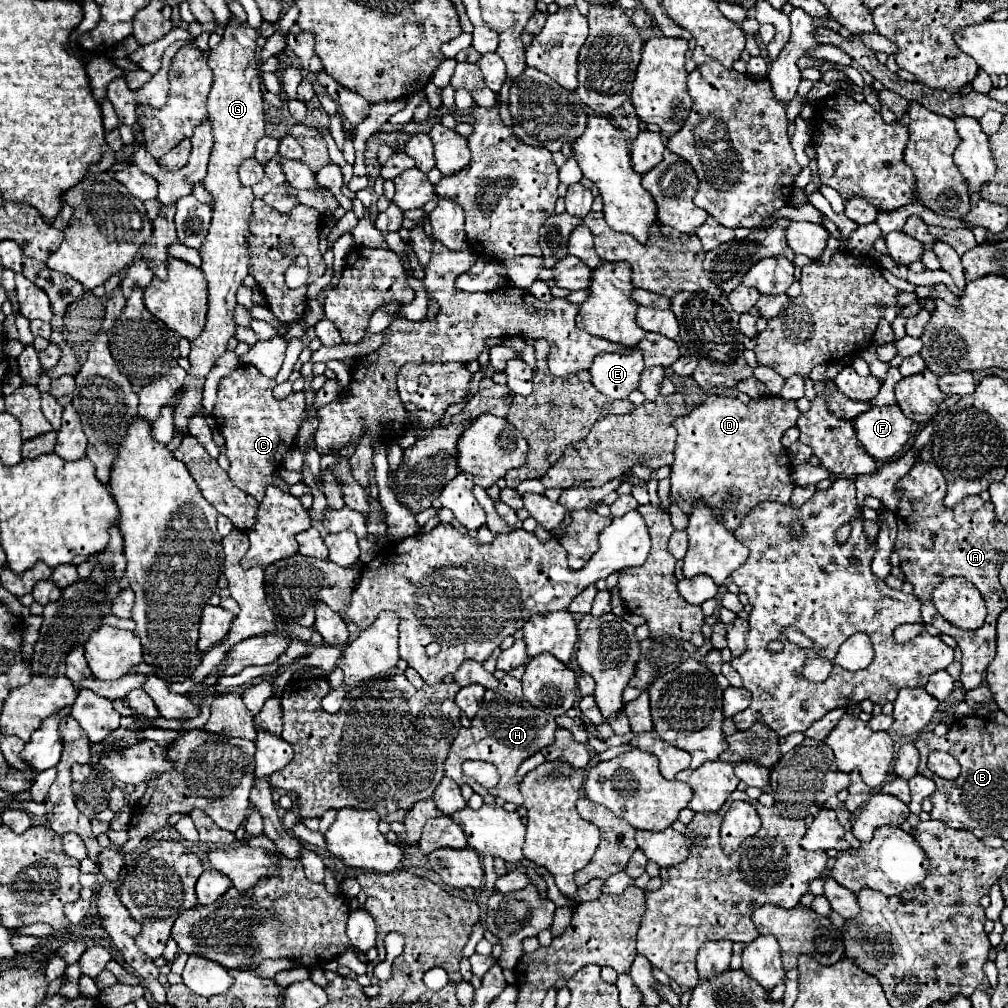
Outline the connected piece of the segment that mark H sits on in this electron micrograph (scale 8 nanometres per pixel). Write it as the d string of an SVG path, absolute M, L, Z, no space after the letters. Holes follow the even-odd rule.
M486 690L486 700L482 702L478 716L472 718L472 726L468 730L460 730L456 740L450 746L450 754L446 758L446 776L450 776L452 780L456 780L456 784L468 784L472 786L472 790L480 796L492 794L504 802L514 802L516 806L522 804L522 794L518 790L518 784L514 780L514 772L516 768L530 758L532 754L540 752L542 748L550 746L554 742L554 732L556 732L556 720L552 716L546 716L544 712L540 712L538 708L534 708L530 702L526 700L496 700L490 696L496 696L492 690ZM464 760L484 760L490 762L498 768L500 774L500 782L496 788L482 788L478 782L474 782L472 778L466 778L462 774L462 762Z

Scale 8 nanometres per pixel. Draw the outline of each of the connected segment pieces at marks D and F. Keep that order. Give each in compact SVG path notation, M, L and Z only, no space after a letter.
M708 396L686 418L674 420L678 440L670 496L686 514L690 514L696 500L704 500L722 512L730 530L736 530L744 516L764 500L788 504L796 486L790 474L792 464L780 438L790 426L796 426L798 416L796 400L782 400L780 396L766 396L750 404L742 404L736 396Z
M872 406L854 420L856 438L872 458L882 462L892 460L918 428L920 424L906 418L898 406Z

